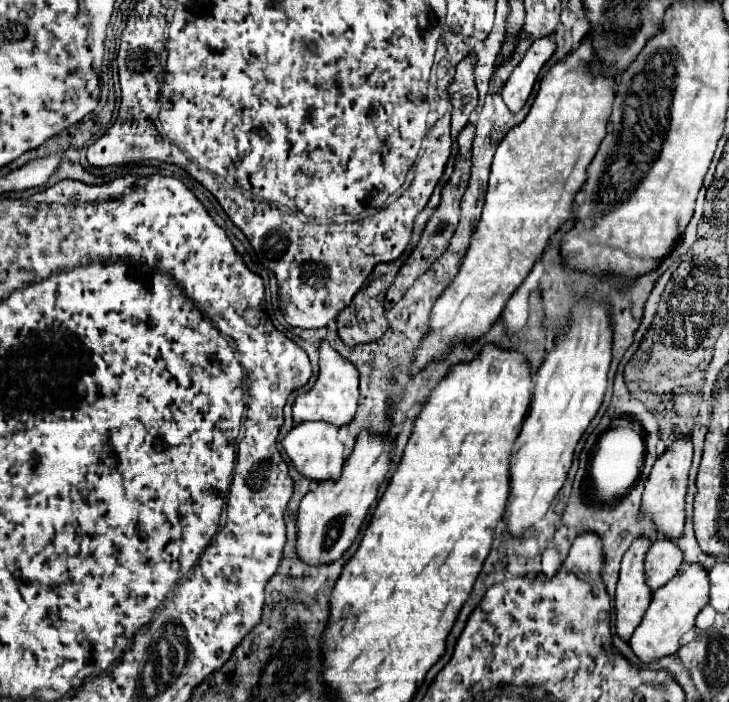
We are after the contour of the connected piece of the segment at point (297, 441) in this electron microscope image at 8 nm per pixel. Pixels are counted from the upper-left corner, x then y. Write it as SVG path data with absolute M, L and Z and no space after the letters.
M302 422L288 432L282 440L282 448L292 460L294 468L306 476L310 482L324 482L324 480L338 480L344 466L344 446L338 440L336 426L328 426L328 422Z

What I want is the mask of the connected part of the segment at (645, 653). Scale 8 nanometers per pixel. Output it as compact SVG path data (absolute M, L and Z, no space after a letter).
M682 564L678 574L664 584L662 588L658 588L656 592L652 592L652 600L650 606L640 622L640 626L634 630L632 638L630 638L630 648L634 650L634 654L644 662L650 664L654 660L660 660L664 656L676 654L678 652L678 642L680 638L694 628L694 620L698 616L698 612L708 604L708 572L700 566L700 564Z

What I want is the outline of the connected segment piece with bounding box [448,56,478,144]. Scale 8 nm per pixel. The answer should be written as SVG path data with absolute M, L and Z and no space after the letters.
M466 56L458 68L454 82L450 84L450 100L452 100L452 140L456 144L456 136L468 124L470 114L478 106L478 92L474 86L474 64L470 62L472 56Z

